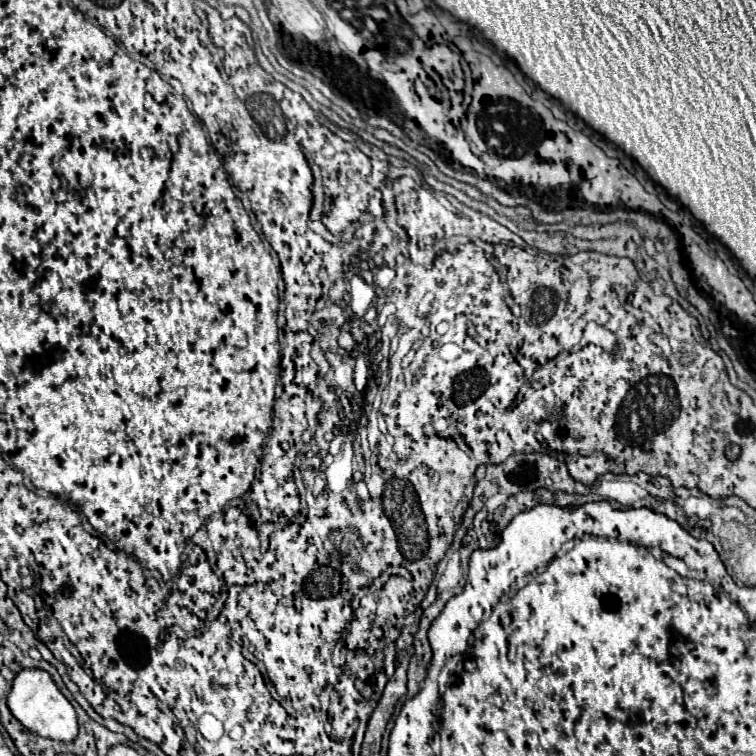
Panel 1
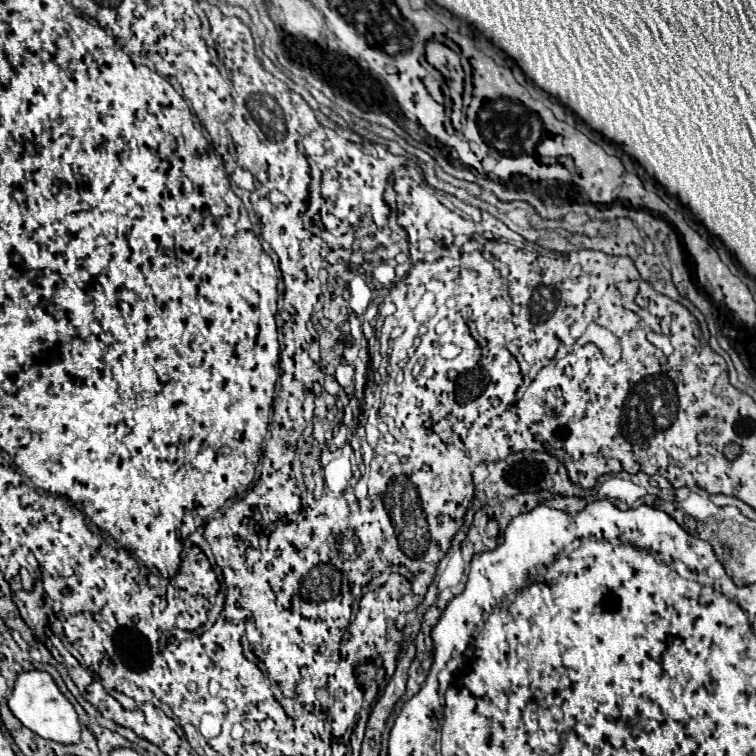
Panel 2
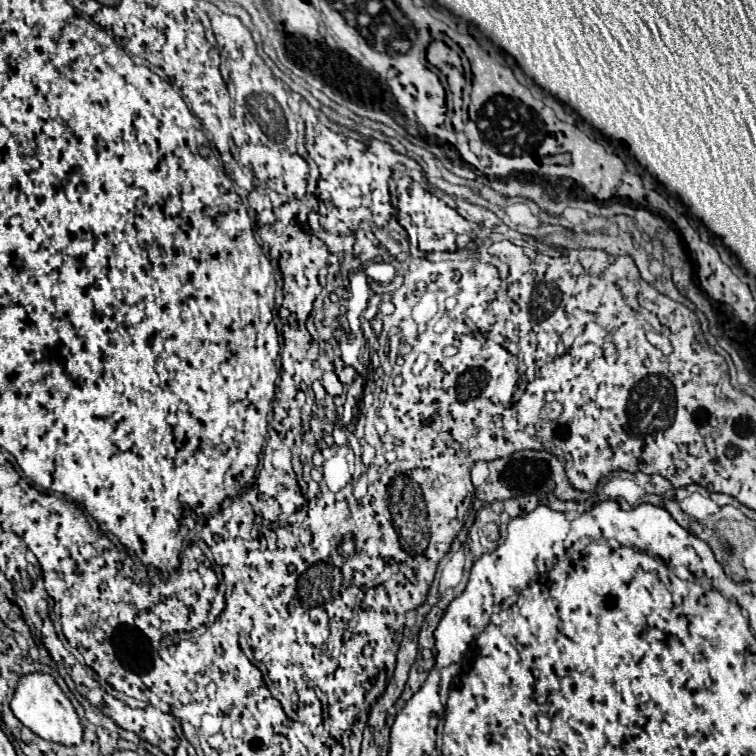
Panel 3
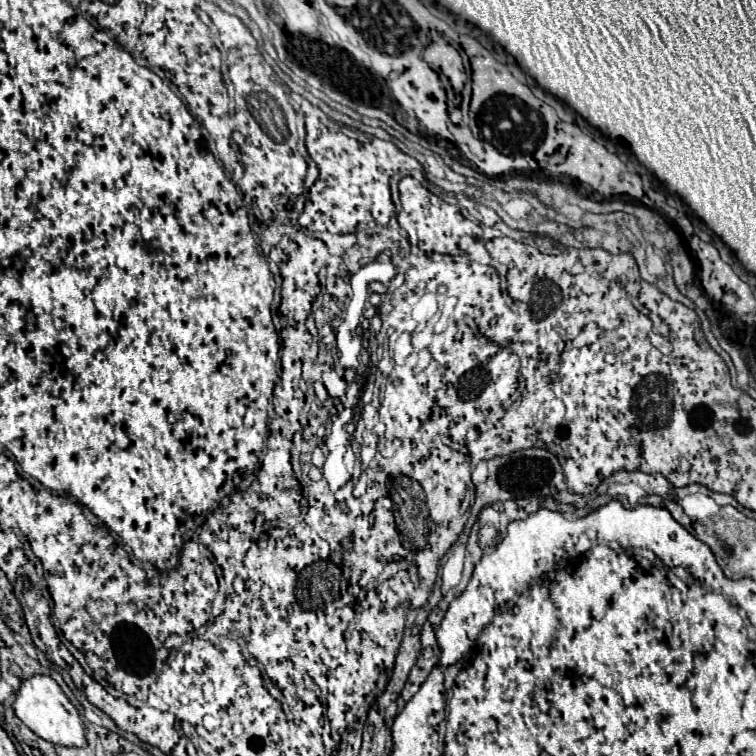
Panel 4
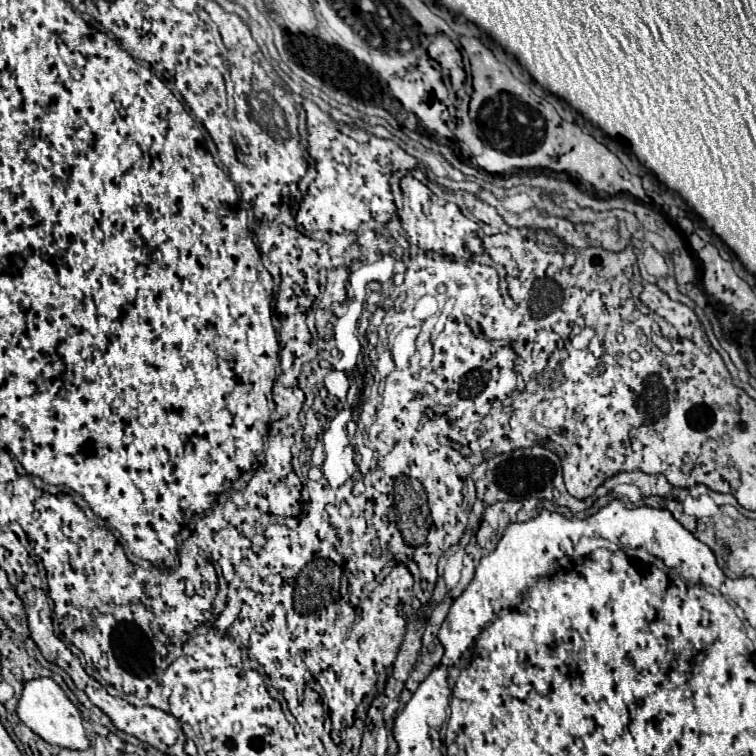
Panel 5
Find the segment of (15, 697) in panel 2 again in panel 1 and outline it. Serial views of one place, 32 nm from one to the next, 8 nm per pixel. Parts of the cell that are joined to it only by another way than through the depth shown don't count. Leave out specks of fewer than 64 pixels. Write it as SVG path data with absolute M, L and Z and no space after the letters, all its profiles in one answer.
M32 668L32 670L20 670L16 674L8 696L8 708L14 714L14 718L20 720L34 734L58 742L72 742L78 736L78 718L74 706L64 698L64 694L54 684L52 676L44 670Z

